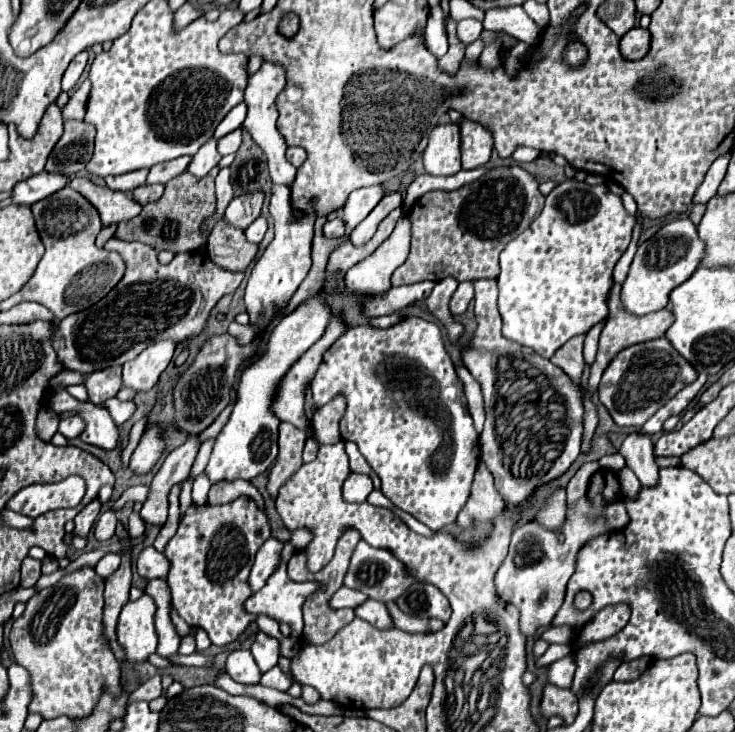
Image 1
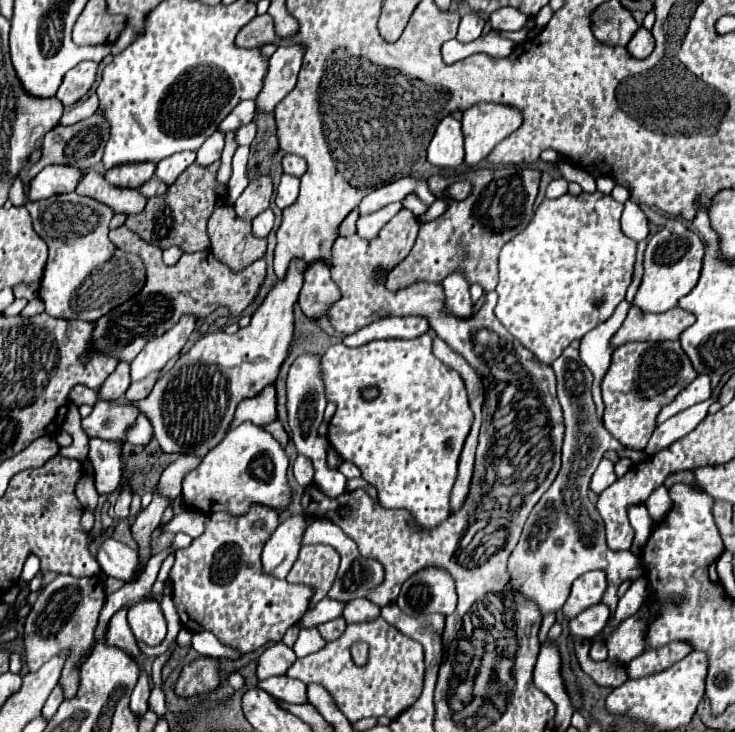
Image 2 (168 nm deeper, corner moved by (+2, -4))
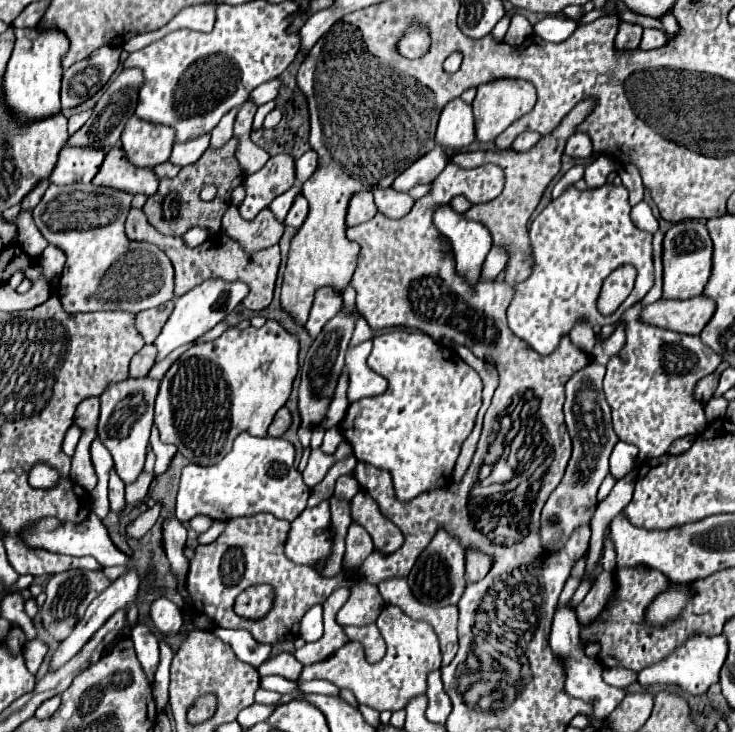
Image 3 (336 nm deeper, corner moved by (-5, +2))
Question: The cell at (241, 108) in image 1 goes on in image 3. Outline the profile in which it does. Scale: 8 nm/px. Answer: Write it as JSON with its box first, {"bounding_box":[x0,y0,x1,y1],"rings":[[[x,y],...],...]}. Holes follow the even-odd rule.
{"bounding_box":[249,78,281,106],"rings":[[[275,78],[273,82],[267,82],[267,84],[259,86],[259,88],[255,88],[255,90],[251,92],[251,98],[249,98],[249,100],[255,102],[257,106],[261,106],[261,104],[277,98],[277,96],[279,96],[279,90],[281,90],[281,78]]]}

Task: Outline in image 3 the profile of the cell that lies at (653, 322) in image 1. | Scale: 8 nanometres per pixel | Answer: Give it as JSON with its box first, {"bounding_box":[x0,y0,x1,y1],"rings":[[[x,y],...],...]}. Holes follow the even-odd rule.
{"bounding_box":[641,296,715,334],"rings":[[[695,296],[689,300],[661,300],[649,304],[641,312],[641,320],[681,334],[701,334],[711,314],[715,314],[715,302],[707,296]]]}

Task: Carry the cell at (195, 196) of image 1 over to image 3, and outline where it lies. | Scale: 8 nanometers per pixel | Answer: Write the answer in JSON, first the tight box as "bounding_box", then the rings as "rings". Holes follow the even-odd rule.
{"bounding_box":[143,138,245,236],"rings":[[[231,138],[225,146],[221,146],[219,150],[205,150],[203,158],[199,158],[195,164],[191,166],[183,166],[181,172],[175,178],[163,178],[159,184],[159,190],[145,202],[143,212],[147,214],[149,222],[167,236],[183,236],[187,230],[191,230],[193,226],[203,226],[209,228],[211,234],[217,234],[221,230],[221,218],[229,206],[229,192],[241,184],[241,180],[245,178],[237,158],[235,158],[235,150],[237,150],[239,138]],[[207,184],[217,184],[219,194],[213,202],[203,202],[199,198],[199,192],[203,186]]]}

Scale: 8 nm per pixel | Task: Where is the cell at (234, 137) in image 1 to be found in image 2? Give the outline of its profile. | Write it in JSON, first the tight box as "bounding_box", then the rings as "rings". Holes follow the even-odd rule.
{"bounding_box":[234,122,256,146],"rings":[[[250,122],[250,124],[246,124],[246,126],[242,126],[242,128],[238,128],[236,132],[234,132],[234,140],[236,140],[236,146],[250,146],[250,142],[254,140],[254,136],[256,136],[256,126]]]}

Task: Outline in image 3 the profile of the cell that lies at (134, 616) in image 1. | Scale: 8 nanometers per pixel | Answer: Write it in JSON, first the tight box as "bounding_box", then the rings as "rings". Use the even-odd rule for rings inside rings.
{"bounding_box":[151,598,183,636],"rings":[[[159,598],[151,606],[151,620],[161,634],[173,636],[183,626],[183,610],[169,598]]]}

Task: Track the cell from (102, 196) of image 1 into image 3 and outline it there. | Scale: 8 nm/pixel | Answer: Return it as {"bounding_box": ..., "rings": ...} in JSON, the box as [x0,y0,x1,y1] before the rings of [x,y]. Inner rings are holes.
{"bounding_box":[93,146,159,196],"rings":[[[113,146],[105,156],[105,162],[97,176],[93,178],[95,186],[109,186],[115,190],[125,190],[129,194],[153,196],[159,186],[159,178],[151,168],[133,166],[121,146]]]}

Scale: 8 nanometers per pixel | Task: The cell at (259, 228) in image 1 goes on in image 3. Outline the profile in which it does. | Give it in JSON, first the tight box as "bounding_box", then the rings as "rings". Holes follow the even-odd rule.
{"bounding_box":[271,182,301,222],"rings":[[[299,182],[293,186],[293,188],[289,188],[285,194],[281,194],[281,196],[277,196],[273,202],[271,202],[271,212],[275,214],[275,218],[279,218],[281,222],[285,220],[285,216],[287,216],[287,210],[291,208],[291,202],[295,202],[295,198],[301,194],[301,186],[299,186]]]}

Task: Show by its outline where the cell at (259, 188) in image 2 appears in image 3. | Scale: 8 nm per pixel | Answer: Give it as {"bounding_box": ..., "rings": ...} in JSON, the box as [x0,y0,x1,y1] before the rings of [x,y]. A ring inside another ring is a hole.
{"bounding_box":[239,154,295,220],"rings":[[[277,154],[269,158],[261,170],[247,176],[243,184],[247,188],[247,196],[239,206],[239,212],[245,220],[251,220],[267,208],[273,198],[295,184],[295,160],[291,160],[289,154]]]}

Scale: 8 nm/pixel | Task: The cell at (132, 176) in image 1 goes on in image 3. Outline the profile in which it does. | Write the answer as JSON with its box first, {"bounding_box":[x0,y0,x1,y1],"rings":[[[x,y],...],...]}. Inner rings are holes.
{"bounding_box":[121,116,175,168],"rings":[[[131,116],[121,134],[121,142],[131,164],[153,168],[169,160],[175,144],[175,130],[169,126],[155,126],[153,122],[139,122]]]}

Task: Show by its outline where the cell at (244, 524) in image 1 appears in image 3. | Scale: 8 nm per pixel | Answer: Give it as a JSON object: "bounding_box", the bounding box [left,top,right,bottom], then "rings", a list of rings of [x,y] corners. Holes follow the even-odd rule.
{"bounding_box":[187,514,353,644],"rings":[[[257,514],[251,518],[231,518],[227,520],[225,532],[209,546],[195,548],[195,556],[187,572],[187,590],[193,598],[193,612],[207,614],[221,628],[243,628],[253,634],[257,642],[275,644],[283,638],[299,636],[299,622],[305,612],[321,604],[335,588],[351,586],[353,578],[345,572],[323,578],[307,566],[291,562],[283,552],[283,542],[291,530],[289,522],[283,522],[271,514]],[[271,584],[275,588],[273,610],[261,620],[245,620],[233,612],[235,598],[249,586]]]}

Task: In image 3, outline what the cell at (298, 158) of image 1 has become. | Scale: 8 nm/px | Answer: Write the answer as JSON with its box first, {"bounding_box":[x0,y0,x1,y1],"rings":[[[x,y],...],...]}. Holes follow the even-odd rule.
{"bounding_box":[295,150,317,182],"rings":[[[309,150],[309,152],[305,152],[297,162],[295,162],[295,166],[297,166],[297,182],[307,182],[311,176],[313,176],[313,172],[317,170],[317,154],[315,154],[315,150]]]}

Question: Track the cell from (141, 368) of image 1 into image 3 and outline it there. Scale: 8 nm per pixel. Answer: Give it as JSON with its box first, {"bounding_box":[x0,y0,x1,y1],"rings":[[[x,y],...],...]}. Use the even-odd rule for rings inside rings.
{"bounding_box":[155,278,249,360],"rings":[[[209,278],[201,282],[199,286],[191,288],[187,294],[175,298],[175,308],[163,326],[163,332],[157,336],[155,346],[159,350],[157,360],[163,360],[167,354],[171,354],[175,348],[185,346],[187,342],[195,342],[205,332],[209,332],[213,326],[217,326],[229,312],[233,312],[243,298],[249,294],[249,286],[243,282],[227,282],[223,278]]]}

